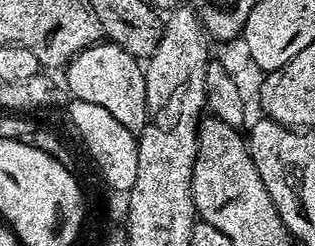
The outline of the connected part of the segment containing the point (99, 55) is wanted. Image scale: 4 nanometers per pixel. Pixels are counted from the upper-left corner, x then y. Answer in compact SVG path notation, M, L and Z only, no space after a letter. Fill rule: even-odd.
M98 41L70 59L64 68L65 83L73 99L91 101L99 105L134 133L145 127L147 101L145 100L145 73L142 64L131 53L108 41Z

